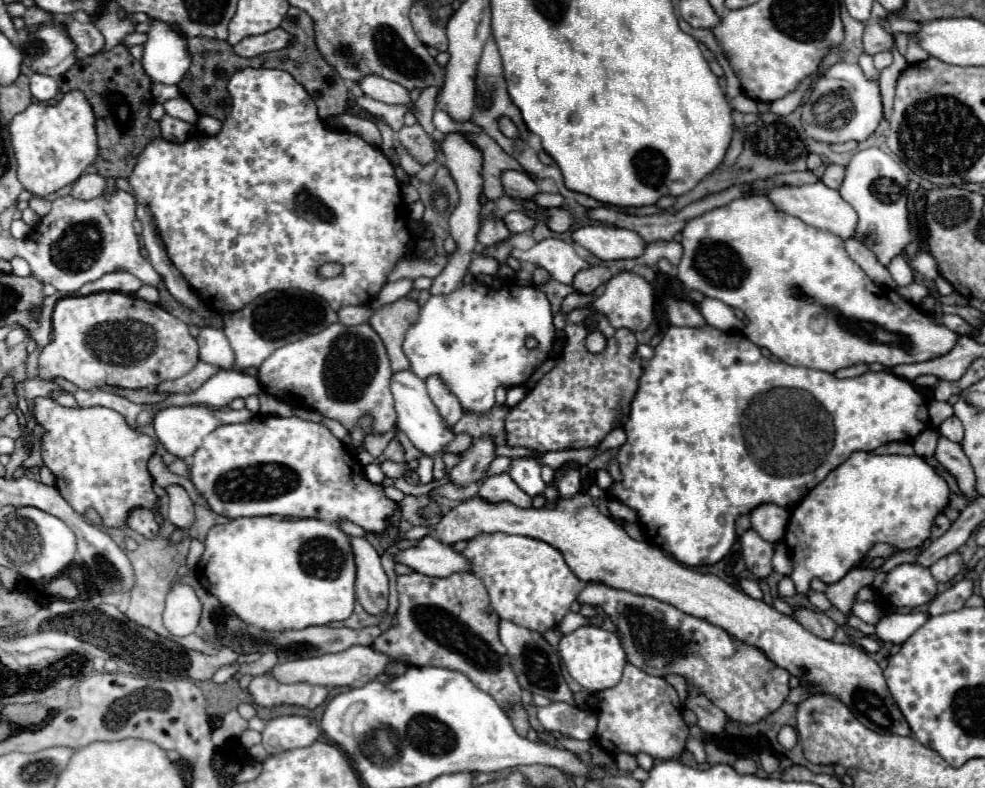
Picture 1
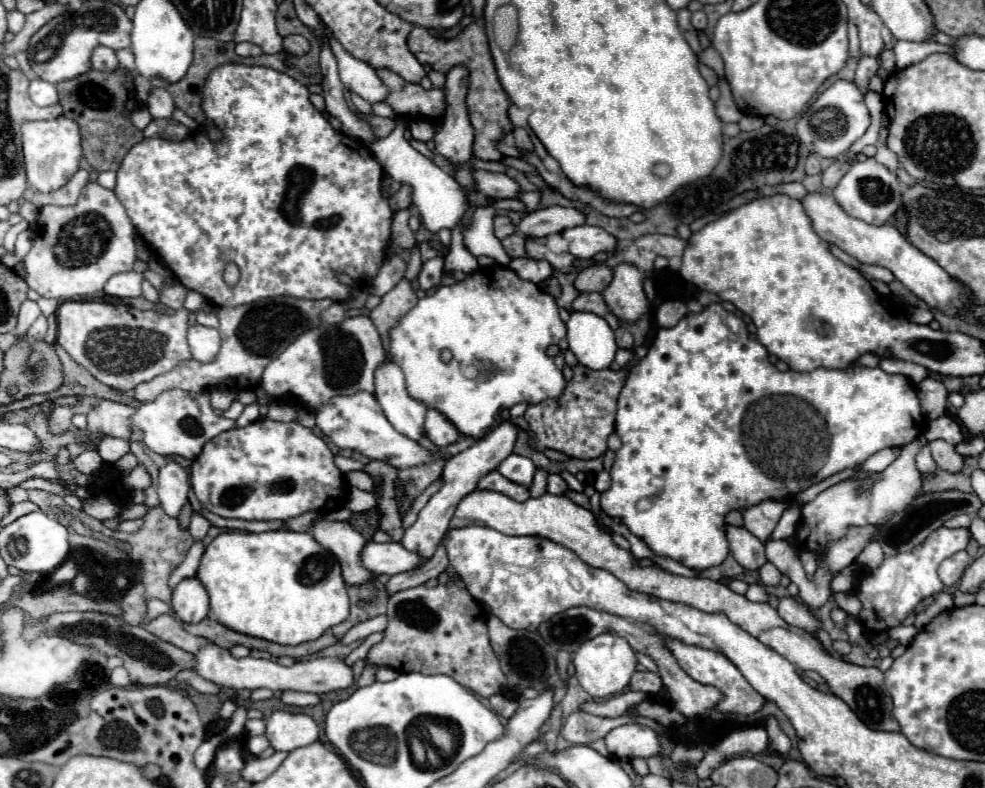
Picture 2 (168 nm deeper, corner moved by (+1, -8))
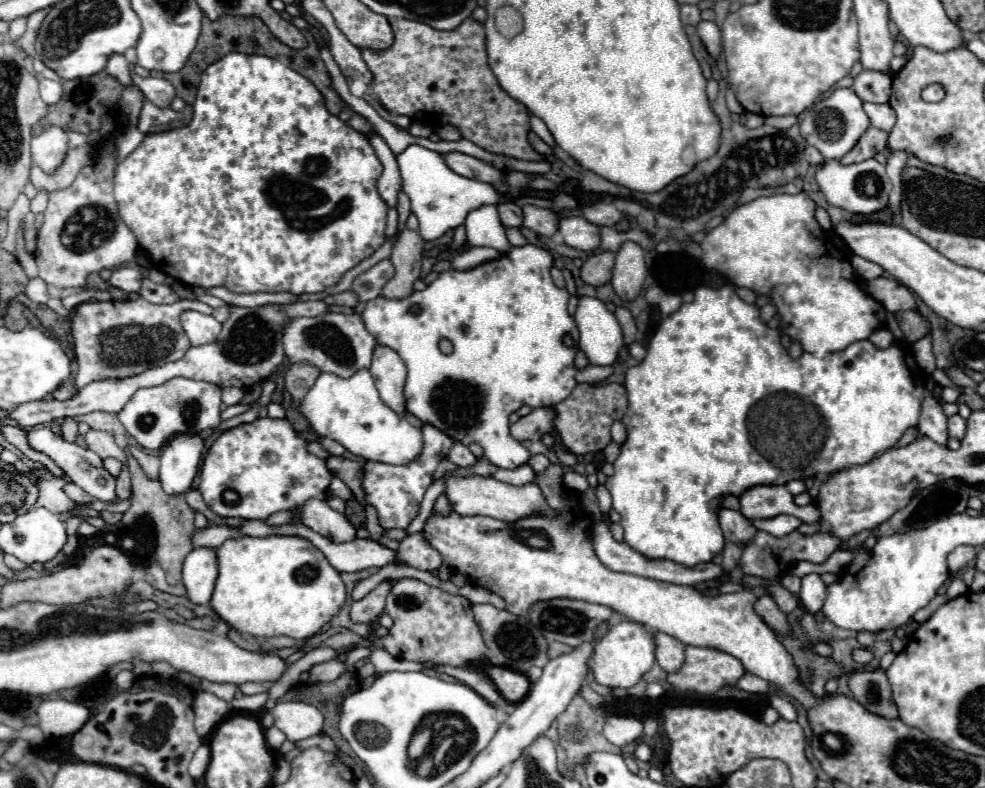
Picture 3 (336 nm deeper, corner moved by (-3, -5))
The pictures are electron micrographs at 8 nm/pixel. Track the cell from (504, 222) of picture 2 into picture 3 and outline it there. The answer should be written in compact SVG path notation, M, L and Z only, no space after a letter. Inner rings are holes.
M502 202L502 204L498 204L498 212L500 212L500 220L502 220L504 228L510 228L510 226L520 228L522 226L522 208L518 204Z

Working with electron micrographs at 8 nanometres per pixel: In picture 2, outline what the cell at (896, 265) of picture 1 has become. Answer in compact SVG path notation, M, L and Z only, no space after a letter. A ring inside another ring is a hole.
M860 265L858 271L868 279L868 281L884 281L884 283L890 283L894 281L892 273L884 267L878 267L878 265Z

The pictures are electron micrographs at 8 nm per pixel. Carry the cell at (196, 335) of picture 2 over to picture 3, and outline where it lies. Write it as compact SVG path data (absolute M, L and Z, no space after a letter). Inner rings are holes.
M192 310L184 312L180 322L182 322L182 328L188 334L192 346L204 346L204 344L216 342L218 334L222 330L222 324L214 316L206 316L206 314L192 312Z

